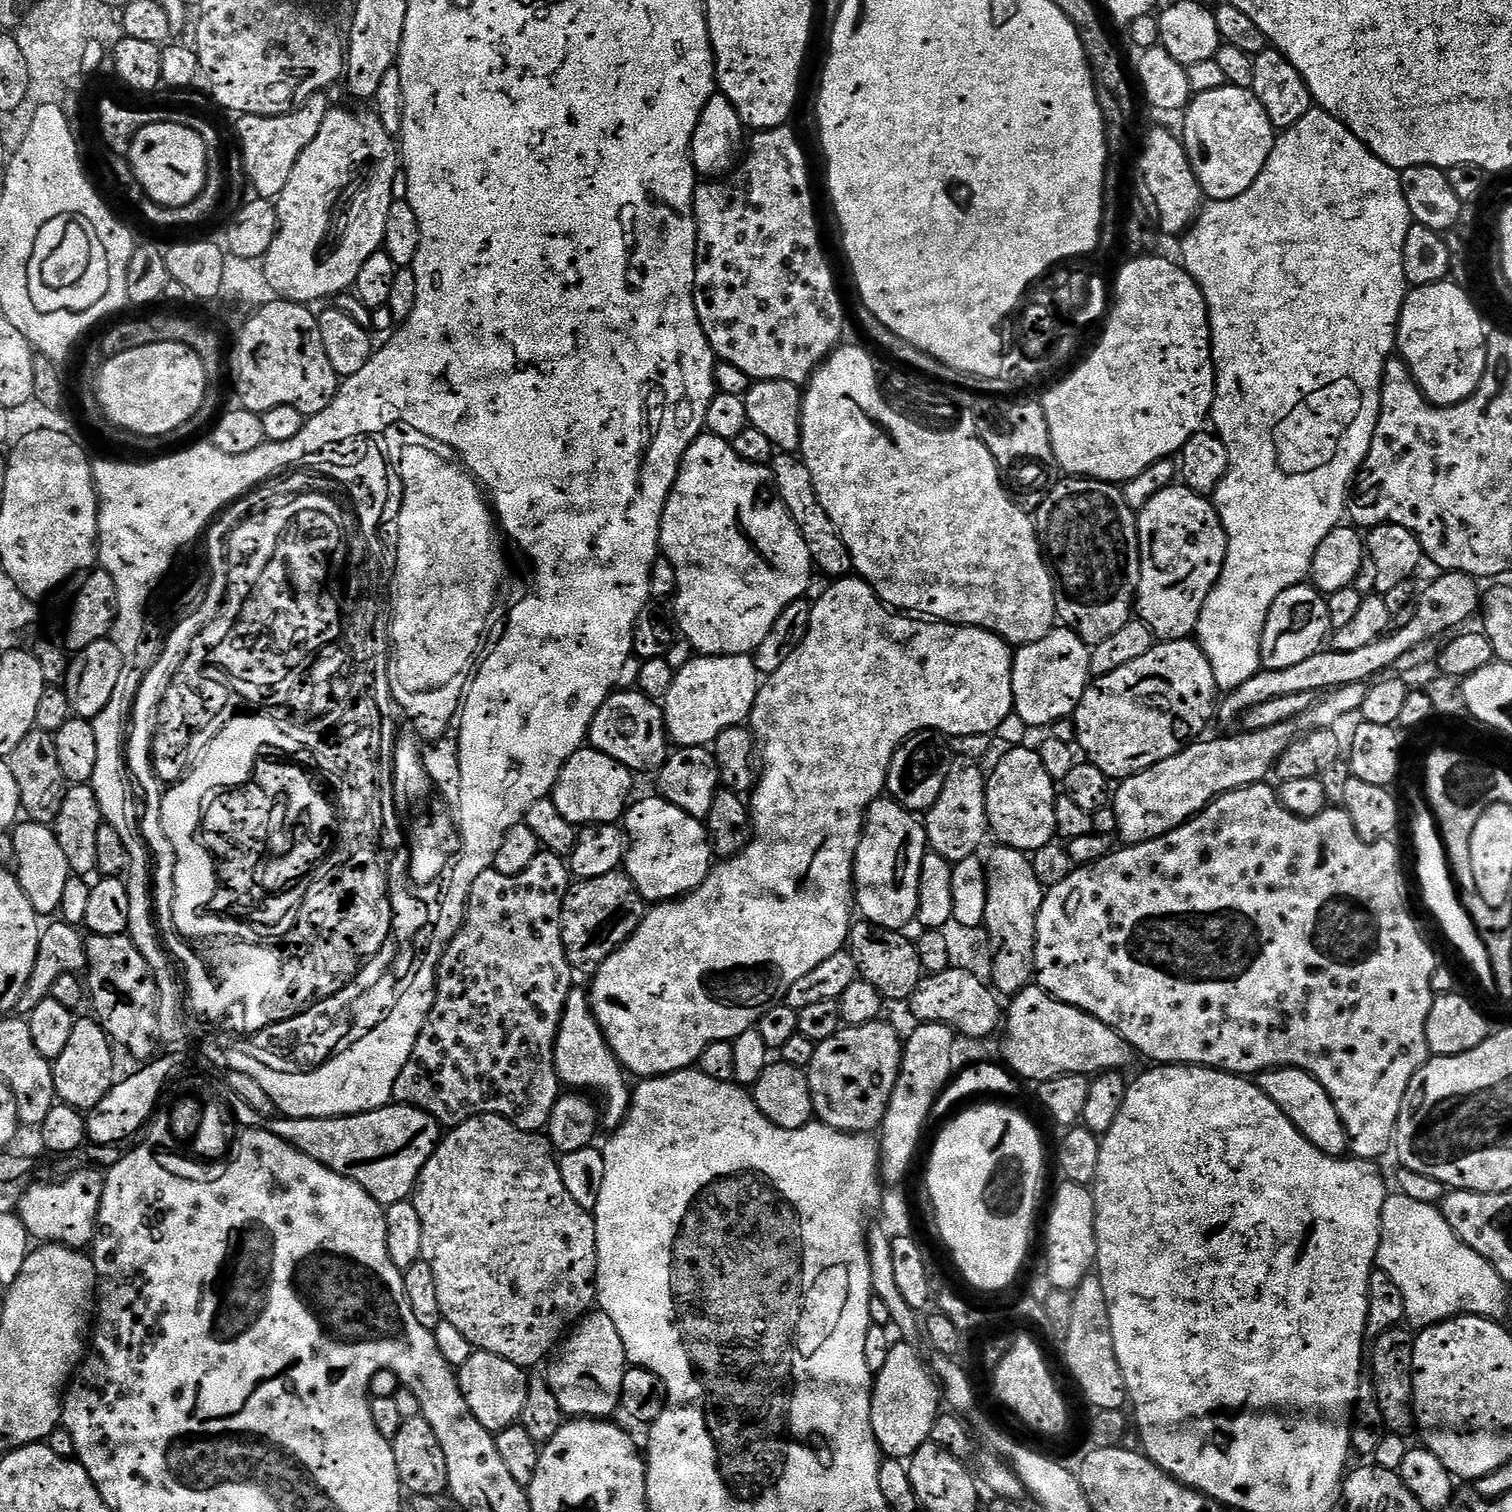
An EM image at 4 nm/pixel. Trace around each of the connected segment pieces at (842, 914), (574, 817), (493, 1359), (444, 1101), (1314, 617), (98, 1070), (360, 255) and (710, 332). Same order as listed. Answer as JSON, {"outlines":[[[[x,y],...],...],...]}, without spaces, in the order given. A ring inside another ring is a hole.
{"outlines":[[[[849,574],[843,578],[836,578],[825,587],[824,593],[812,604],[812,613],[810,614],[810,626],[806,630],[806,638],[802,638],[802,642],[794,650],[794,654],[790,654],[790,658],[786,658],[786,662],[782,662],[782,666],[778,666],[778,670],[771,673],[761,683],[760,693],[756,695],[756,701],[752,707],[750,717],[750,731],[754,737],[754,748],[758,753],[758,760],[764,763],[764,769],[759,769],[758,779],[755,781],[754,787],[750,792],[750,811],[752,814],[752,840],[740,851],[737,856],[727,857],[726,862],[720,862],[709,872],[708,877],[702,882],[702,886],[698,886],[693,892],[686,896],[681,896],[678,900],[665,900],[657,903],[655,906],[649,907],[644,913],[644,920],[638,926],[638,930],[628,941],[626,941],[618,951],[610,954],[610,958],[606,958],[599,968],[595,969],[594,976],[596,981],[590,987],[590,999],[592,1001],[592,1013],[596,1016],[598,1026],[604,1032],[606,1042],[610,1046],[612,1053],[620,1059],[620,1063],[633,1077],[651,1078],[653,1076],[669,1076],[672,1072],[682,1072],[691,1069],[697,1063],[702,1054],[702,1050],[706,1050],[706,1046],[710,1046],[719,1040],[735,1040],[738,1034],[742,1034],[746,1030],[757,1027],[759,1025],[762,1014],[766,1014],[766,1010],[770,1010],[775,1004],[781,1003],[787,997],[790,986],[794,986],[794,982],[798,982],[798,978],[803,978],[806,974],[810,974],[810,970],[814,970],[820,963],[826,962],[826,958],[845,951],[848,942],[848,931],[852,929],[854,923],[854,885],[852,883],[852,863],[856,857],[858,850],[858,842],[860,836],[864,832],[864,814],[868,807],[875,800],[881,799],[885,795],[888,787],[888,767],[894,758],[894,754],[900,748],[900,743],[908,740],[915,732],[927,732],[935,730],[943,732],[945,736],[951,738],[953,736],[978,735],[995,733],[998,726],[1002,726],[1007,716],[1013,715],[1012,707],[1012,657],[1013,649],[1008,641],[996,636],[993,632],[987,632],[984,628],[973,628],[966,624],[945,624],[937,622],[931,618],[917,618],[912,614],[901,614],[899,611],[893,610],[876,597],[876,591],[871,586],[861,580],[855,574]]],[[[585,746],[570,757],[566,766],[562,766],[550,798],[566,822],[577,826],[615,824],[623,821],[629,807],[628,795],[632,792],[632,780],[634,774],[622,766],[622,762],[610,758],[610,754],[602,754],[596,748]]],[[[473,1351],[472,1357],[458,1370],[462,1398],[466,1398],[466,1406],[470,1406],[470,1414],[486,1426],[490,1433],[501,1432],[517,1423],[522,1414],[522,1406],[526,1406],[526,1390],[529,1373],[525,1369],[514,1366],[514,1362],[506,1362],[506,1358],[498,1358],[498,1354]]],[[[541,850],[534,858],[534,862],[530,862],[530,866],[522,870],[522,874],[513,876],[498,874],[495,868],[490,867],[486,870],[486,874],[482,874],[474,881],[474,886],[470,886],[464,925],[440,955],[440,965],[436,968],[434,1006],[422,1026],[422,1034],[418,1034],[418,1042],[414,1042],[414,1050],[406,1066],[402,1066],[402,1074],[398,1074],[398,1082],[394,1082],[392,1099],[395,1103],[408,1104],[412,1108],[422,1110],[433,1116],[442,1126],[455,1126],[475,1116],[501,1116],[514,1126],[518,1126],[518,1130],[543,1133],[547,1129],[550,1114],[562,1095],[560,1075],[556,1072],[556,1035],[560,1029],[568,995],[574,991],[574,984],[572,984],[574,969],[564,953],[560,929],[562,906],[569,887],[570,868],[565,857],[547,850]]],[[[1308,582],[1290,586],[1282,590],[1282,594],[1274,598],[1274,606],[1270,606],[1260,643],[1261,665],[1270,670],[1286,670],[1286,666],[1298,666],[1298,662],[1310,658],[1310,654],[1321,651],[1329,636],[1328,602],[1325,593]]],[[[73,1019],[66,1047],[63,1048],[62,1054],[58,1054],[58,1058],[52,1065],[57,1101],[81,1110],[92,1109],[101,1102],[114,1083],[112,1051],[114,1051],[114,1045],[108,1039],[108,1033],[105,1032],[99,1020]]],[[[329,107],[318,134],[314,134],[314,142],[294,162],[286,190],[274,201],[276,237],[263,262],[266,282],[270,282],[279,299],[312,306],[315,300],[335,298],[355,285],[366,258],[381,251],[396,180],[398,184],[398,144],[393,133],[387,132],[371,111],[347,112],[344,108]]],[[[781,126],[778,128],[765,128],[757,131],[756,136],[751,137],[750,143],[746,148],[746,155],[739,161],[738,167],[727,178],[717,179],[715,182],[700,182],[696,185],[696,193],[692,199],[692,209],[694,210],[694,218],[696,219],[696,277],[694,278],[694,306],[698,310],[698,318],[702,322],[702,330],[706,334],[706,338],[710,342],[712,352],[716,356],[717,361],[725,360],[730,362],[730,366],[738,366],[738,370],[742,370],[742,374],[748,376],[749,381],[757,380],[777,380],[778,382],[794,382],[801,386],[807,385],[811,380],[813,372],[823,364],[824,359],[831,352],[836,351],[841,343],[840,335],[844,332],[844,304],[840,301],[840,292],[836,289],[836,280],[832,277],[832,268],[828,265],[828,260],[824,257],[824,244],[820,241],[820,228],[816,225],[816,204],[812,201],[812,184],[808,181],[808,160],[804,157],[804,148],[800,145],[800,140],[796,137],[796,132],[792,126]]]]}

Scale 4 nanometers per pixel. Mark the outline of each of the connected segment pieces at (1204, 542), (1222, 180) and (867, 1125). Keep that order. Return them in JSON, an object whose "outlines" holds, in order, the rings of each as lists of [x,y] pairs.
{"outlines":[[[[1177,482],[1171,488],[1162,490],[1158,494],[1154,494],[1154,498],[1150,498],[1150,502],[1146,502],[1144,508],[1139,509],[1136,517],[1136,537],[1140,543],[1140,577],[1138,578],[1138,586],[1136,587],[1136,599],[1134,601],[1134,612],[1139,620],[1146,622],[1146,626],[1150,626],[1150,630],[1155,634],[1157,641],[1165,640],[1186,640],[1195,633],[1198,626],[1198,618],[1202,614],[1202,606],[1206,602],[1206,598],[1210,594],[1210,590],[1218,582],[1218,578],[1222,572],[1226,550],[1228,549],[1227,540],[1224,534],[1224,527],[1220,521],[1220,516],[1216,512],[1216,505],[1207,496],[1199,496],[1194,494],[1194,490],[1185,488],[1183,483]]],[[[1225,84],[1218,90],[1206,90],[1206,94],[1193,95],[1188,101],[1182,119],[1184,119],[1184,132],[1182,131],[1184,149],[1205,197],[1209,201],[1233,200],[1238,198],[1238,194],[1246,194],[1246,190],[1250,190],[1258,174],[1262,174],[1278,135],[1277,130],[1272,127],[1270,118],[1266,118],[1266,110],[1262,110],[1262,102],[1258,102],[1255,94],[1247,88]]],[[[881,1018],[853,1028],[841,1027],[840,1032],[834,1034],[834,1038],[826,1038],[826,1042],[816,1046],[814,1059],[810,1061],[806,1071],[812,1110],[819,1123],[830,1126],[834,1130],[853,1134],[872,1134],[879,1129],[884,1121],[886,1106],[890,1102],[890,1094],[894,1094],[894,1086],[898,1082],[902,1051],[902,1036],[899,1036],[895,1026],[887,1024],[886,1020]]]]}

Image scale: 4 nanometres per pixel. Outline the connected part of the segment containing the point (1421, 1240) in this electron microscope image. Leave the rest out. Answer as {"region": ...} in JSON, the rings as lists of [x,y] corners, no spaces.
{"region":[[[1403,1194],[1389,1195],[1382,1210],[1380,1235],[1382,1243],[1376,1263],[1379,1271],[1390,1274],[1398,1290],[1402,1290],[1402,1298],[1406,1302],[1404,1315],[1409,1325],[1416,1324],[1415,1327],[1421,1329],[1431,1324],[1441,1324],[1444,1320],[1453,1320],[1456,1316],[1503,1317],[1503,1312],[1508,1308],[1509,1285],[1498,1274],[1498,1270],[1494,1270],[1494,1266],[1482,1258],[1482,1254],[1470,1250],[1470,1246],[1460,1241],[1437,1205],[1418,1202]]]}

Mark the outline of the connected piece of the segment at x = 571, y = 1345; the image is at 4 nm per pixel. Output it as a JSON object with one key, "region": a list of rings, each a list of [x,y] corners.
{"region":[[[592,1310],[581,1316],[551,1360],[546,1379],[565,1417],[590,1420],[615,1417],[612,1415],[620,1408],[622,1378],[630,1365],[618,1326],[604,1312]]]}

